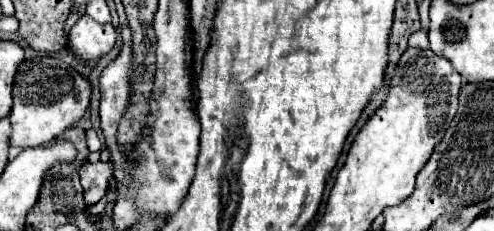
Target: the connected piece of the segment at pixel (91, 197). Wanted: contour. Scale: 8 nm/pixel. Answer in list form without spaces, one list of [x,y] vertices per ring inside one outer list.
[[[85,162],[79,174],[81,174],[81,186],[85,190],[85,202],[89,206],[97,204],[109,188],[109,180],[113,176],[113,162],[97,162],[97,164]]]

